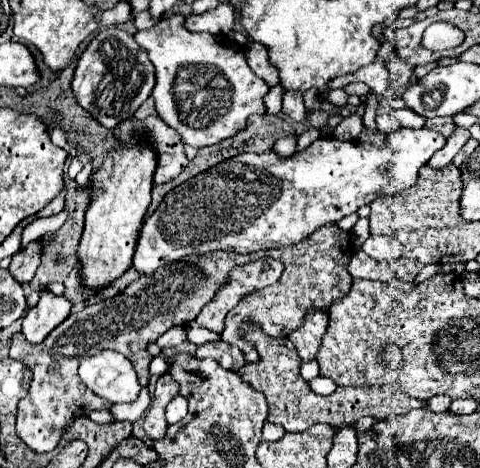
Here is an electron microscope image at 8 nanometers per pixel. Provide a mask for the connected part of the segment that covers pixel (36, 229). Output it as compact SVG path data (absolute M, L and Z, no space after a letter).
M63 210L63 212L59 212L57 216L33 220L33 222L23 230L23 234L21 234L21 250L27 248L27 244L31 244L33 240L43 238L47 232L55 232L57 228L61 228L63 222L65 222L65 218L67 218L67 212Z

